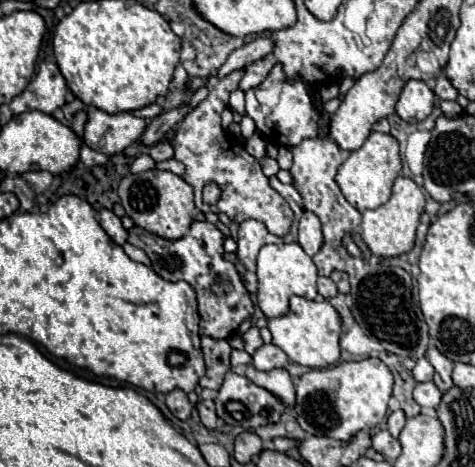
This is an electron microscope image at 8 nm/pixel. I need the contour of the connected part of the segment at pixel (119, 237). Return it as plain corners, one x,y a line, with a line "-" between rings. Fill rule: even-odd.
106,208
100,210
100,226
106,230
106,234
108,234
116,244
122,246
122,244
126,242
128,232
124,230
120,218
118,218
112,210
106,210

